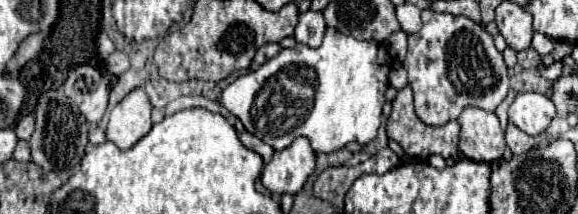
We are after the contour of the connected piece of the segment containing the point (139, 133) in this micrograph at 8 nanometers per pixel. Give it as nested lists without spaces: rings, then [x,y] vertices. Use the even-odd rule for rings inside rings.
[[[143,89],[131,91],[113,111],[107,125],[107,139],[119,149],[131,149],[151,129],[151,103]]]

